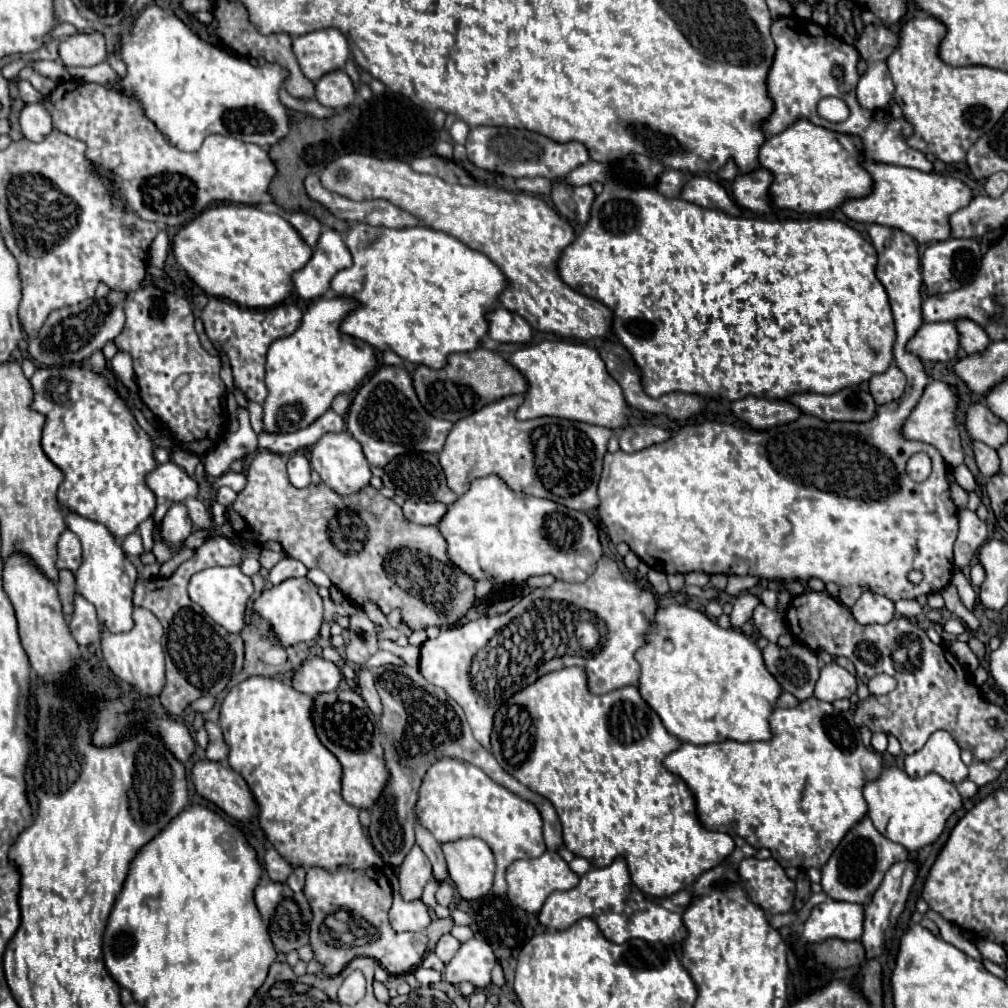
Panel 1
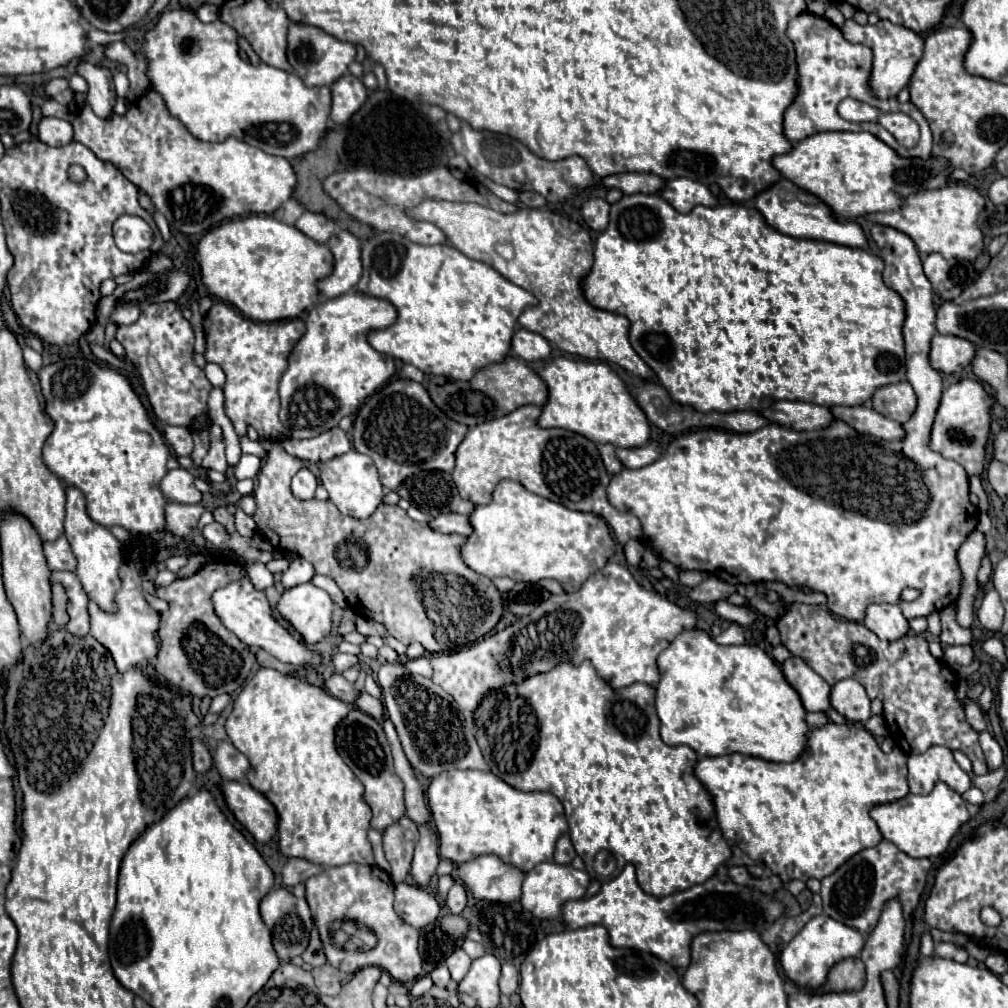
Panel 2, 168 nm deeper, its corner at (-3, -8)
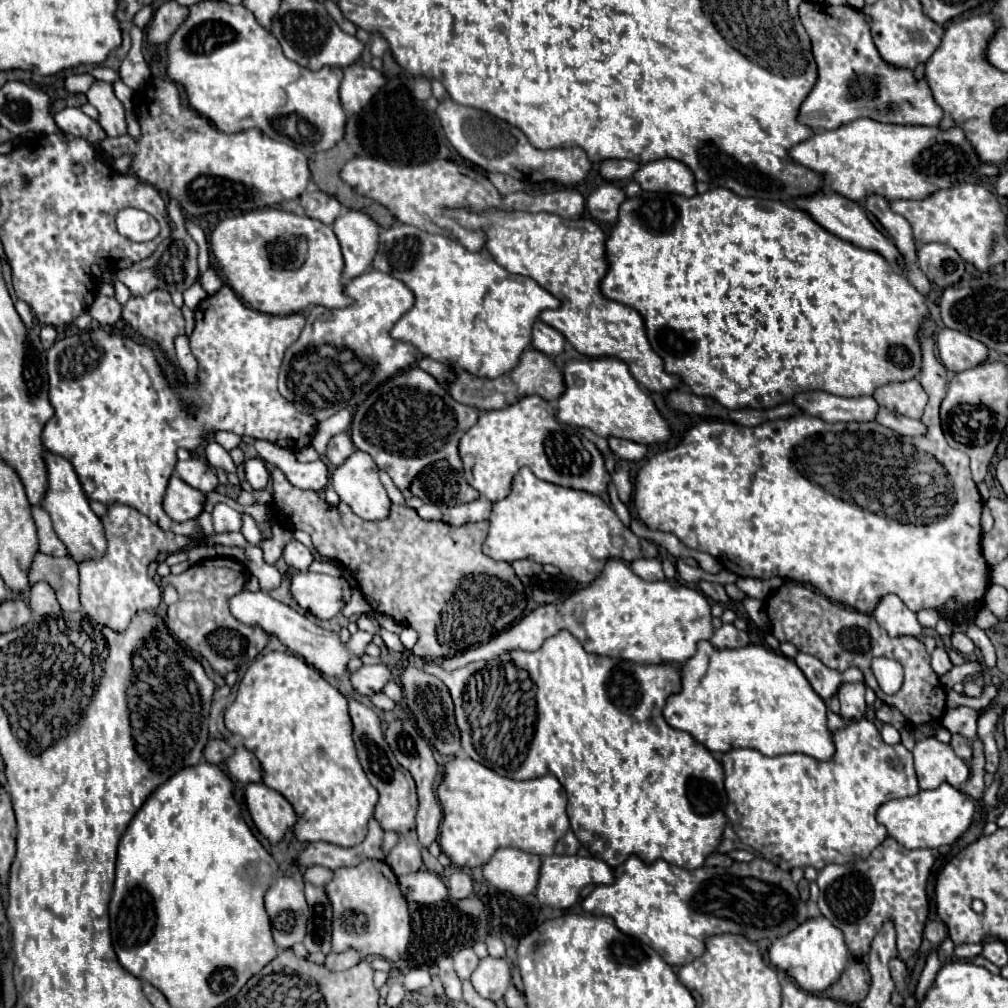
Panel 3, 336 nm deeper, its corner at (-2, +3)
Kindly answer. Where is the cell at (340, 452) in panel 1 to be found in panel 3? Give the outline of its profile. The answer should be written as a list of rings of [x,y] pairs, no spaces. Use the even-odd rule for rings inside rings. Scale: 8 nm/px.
[[[356,449],[342,465],[338,465],[334,469],[330,481],[332,481],[332,487],[338,493],[340,501],[344,501],[358,517],[362,517],[366,521],[378,521],[378,519],[388,517],[390,499],[386,495],[384,485],[378,479],[378,467],[376,467],[374,459],[368,453]]]

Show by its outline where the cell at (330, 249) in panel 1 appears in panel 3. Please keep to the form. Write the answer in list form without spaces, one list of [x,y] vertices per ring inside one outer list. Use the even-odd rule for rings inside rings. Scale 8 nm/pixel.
[[[346,211],[332,225],[344,255],[344,279],[362,275],[376,255],[380,227],[362,211]]]

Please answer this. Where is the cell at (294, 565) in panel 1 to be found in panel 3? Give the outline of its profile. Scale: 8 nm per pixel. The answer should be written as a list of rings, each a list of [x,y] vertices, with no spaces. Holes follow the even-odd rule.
[[[290,541],[290,543],[284,547],[284,555],[282,555],[282,557],[284,557],[284,561],[286,561],[290,567],[294,567],[294,569],[298,569],[298,571],[308,571],[310,563],[314,561],[310,549],[304,547],[300,541]]]

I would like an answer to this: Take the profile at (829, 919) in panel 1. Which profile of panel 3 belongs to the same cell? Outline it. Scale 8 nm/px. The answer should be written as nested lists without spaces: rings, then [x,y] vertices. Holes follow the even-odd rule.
[[[820,915],[820,917],[812,917],[812,919],[804,921],[788,935],[778,937],[770,945],[768,957],[774,967],[786,971],[792,979],[796,979],[796,983],[804,991],[820,993],[828,985],[832,985],[832,981],[836,981],[836,977],[840,977],[850,953],[846,947],[844,933],[836,925],[832,925],[824,915]]]

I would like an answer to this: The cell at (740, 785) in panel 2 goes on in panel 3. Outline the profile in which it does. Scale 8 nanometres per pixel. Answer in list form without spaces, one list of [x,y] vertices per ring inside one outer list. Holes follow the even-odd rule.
[[[854,719],[854,721],[846,721],[846,727],[844,729],[838,729],[838,731],[832,731],[832,741],[834,741],[834,755],[828,759],[828,761],[818,761],[818,759],[812,759],[808,755],[778,755],[778,757],[766,757],[762,755],[760,751],[756,749],[730,749],[728,753],[724,753],[720,757],[720,763],[724,767],[724,775],[726,775],[726,795],[728,795],[728,805],[726,805],[726,817],[728,821],[732,823],[732,829],[736,831],[736,835],[740,837],[740,841],[744,845],[752,845],[752,849],[756,849],[764,859],[772,861],[776,867],[784,869],[784,871],[790,871],[794,867],[800,867],[800,869],[806,869],[806,867],[814,867],[814,869],[822,869],[824,865],[830,865],[830,863],[848,863],[848,861],[858,861],[860,857],[868,857],[868,853],[872,853],[872,849],[876,845],[880,845],[880,841],[884,841],[886,837],[886,827],[882,827],[878,821],[876,821],[876,811],[882,803],[890,801],[890,799],[896,799],[896,797],[908,797],[912,793],[918,793],[920,787],[918,787],[918,781],[916,781],[916,773],[914,773],[914,765],[912,765],[912,753],[902,745],[886,745],[876,729],[876,725],[868,719]]]

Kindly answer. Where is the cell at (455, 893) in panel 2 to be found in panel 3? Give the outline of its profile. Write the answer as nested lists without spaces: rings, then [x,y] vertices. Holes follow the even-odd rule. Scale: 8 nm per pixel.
[[[454,871],[448,879],[448,893],[452,899],[466,899],[472,895],[472,879],[464,871]]]

